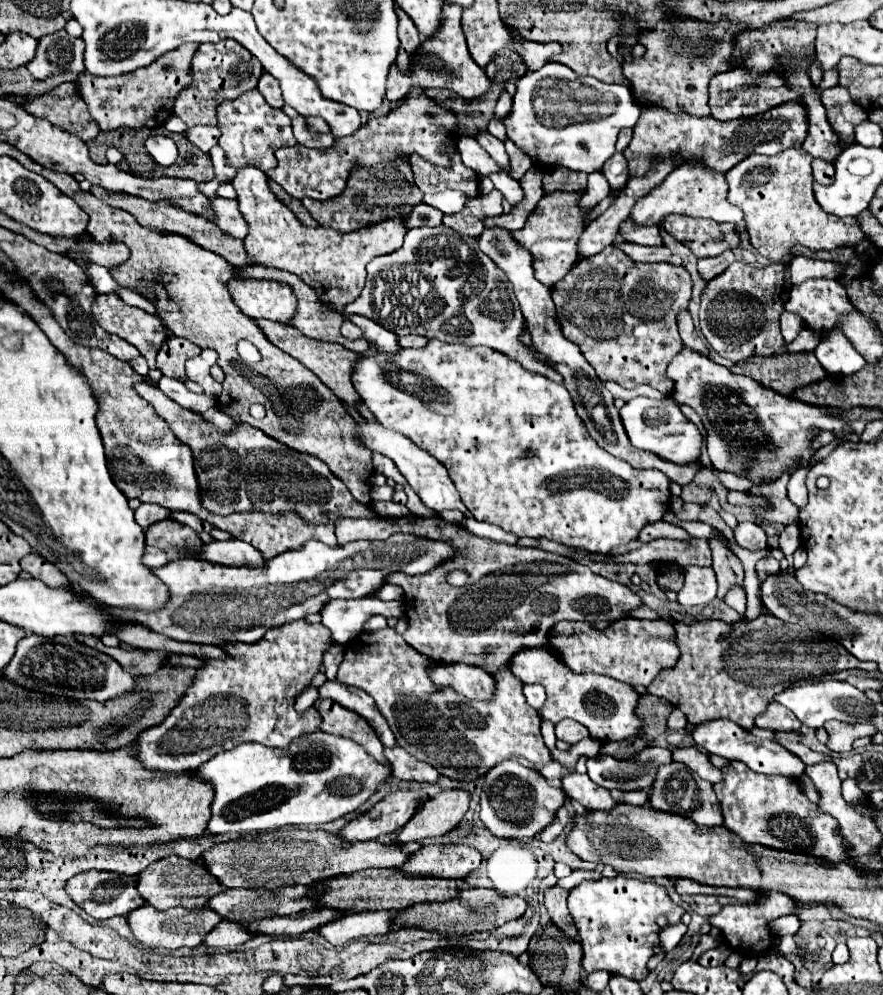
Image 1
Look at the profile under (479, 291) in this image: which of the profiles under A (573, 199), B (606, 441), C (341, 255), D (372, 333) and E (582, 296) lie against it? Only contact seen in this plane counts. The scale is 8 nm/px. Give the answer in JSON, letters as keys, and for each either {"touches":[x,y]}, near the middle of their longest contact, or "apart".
{"A":"apart","B":{"touches":[506,277]},"C":{"touches":[383,255]},"D":{"touches":[376,322]},"E":"apart"}

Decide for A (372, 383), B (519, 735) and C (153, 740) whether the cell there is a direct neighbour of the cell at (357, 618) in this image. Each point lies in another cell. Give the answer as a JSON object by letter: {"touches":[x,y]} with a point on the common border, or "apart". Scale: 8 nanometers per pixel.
{"A":"apart","B":{"touches":[353,639]},"C":{"touches":[327,628]}}

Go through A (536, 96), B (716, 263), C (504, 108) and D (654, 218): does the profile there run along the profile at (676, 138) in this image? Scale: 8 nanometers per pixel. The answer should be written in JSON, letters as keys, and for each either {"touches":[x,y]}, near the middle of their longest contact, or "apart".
{"A":{"touches":[638,117]},"B":"apart","C":"apart","D":{"touches":[701,166]}}

